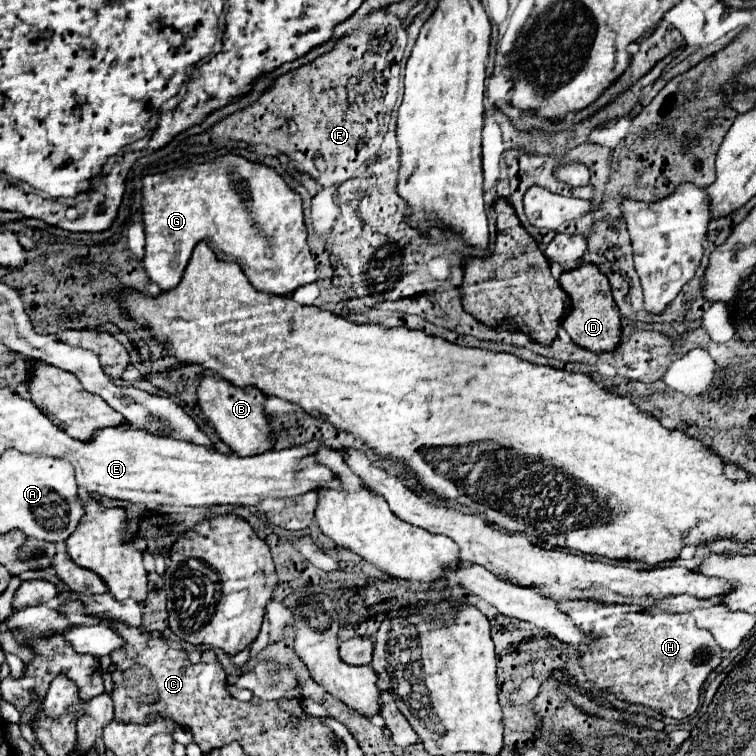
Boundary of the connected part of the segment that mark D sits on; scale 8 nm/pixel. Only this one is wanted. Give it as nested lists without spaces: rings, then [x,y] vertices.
[[[584,262],[584,268],[576,268],[576,272],[564,272],[560,278],[560,286],[570,296],[572,302],[572,310],[564,318],[562,326],[568,332],[568,336],[574,340],[574,344],[590,352],[616,350],[620,344],[622,322],[620,322],[620,312],[616,308],[616,302],[612,300],[610,294],[608,278],[594,264]]]

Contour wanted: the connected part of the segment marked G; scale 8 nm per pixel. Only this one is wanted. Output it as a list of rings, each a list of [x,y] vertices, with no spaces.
[[[226,154],[218,160],[204,164],[189,163],[187,167],[176,167],[156,176],[146,176],[142,188],[144,196],[144,232],[146,232],[146,256],[144,268],[148,278],[168,292],[178,286],[190,254],[198,242],[206,242],[218,259],[236,262],[248,276],[250,284],[260,292],[270,294],[292,294],[296,288],[316,282],[316,260],[306,244],[306,226],[302,214],[302,198],[292,192],[282,176],[278,176],[266,164],[248,162],[242,156]]]

